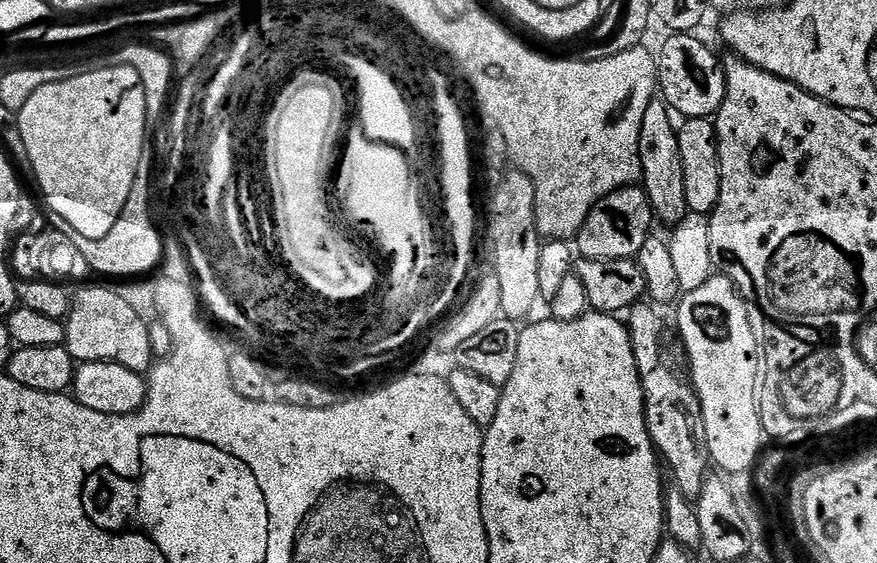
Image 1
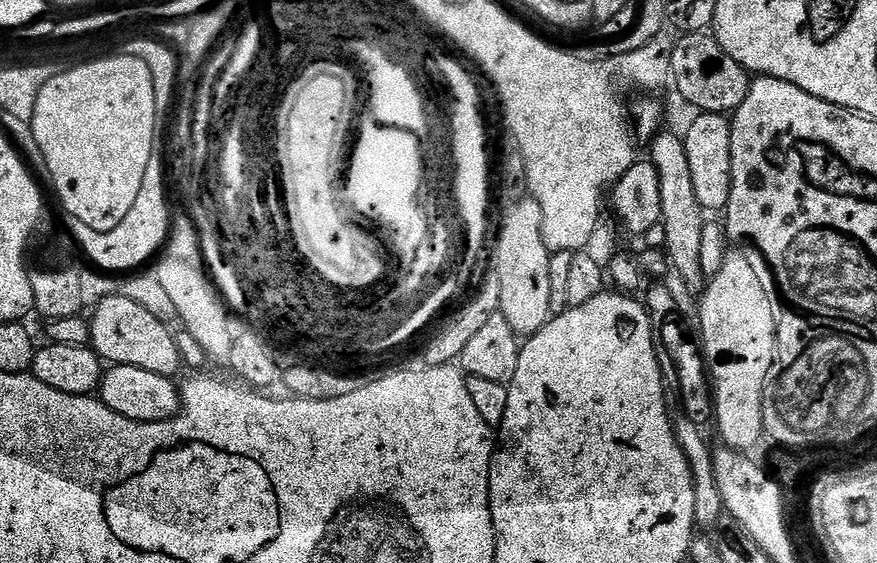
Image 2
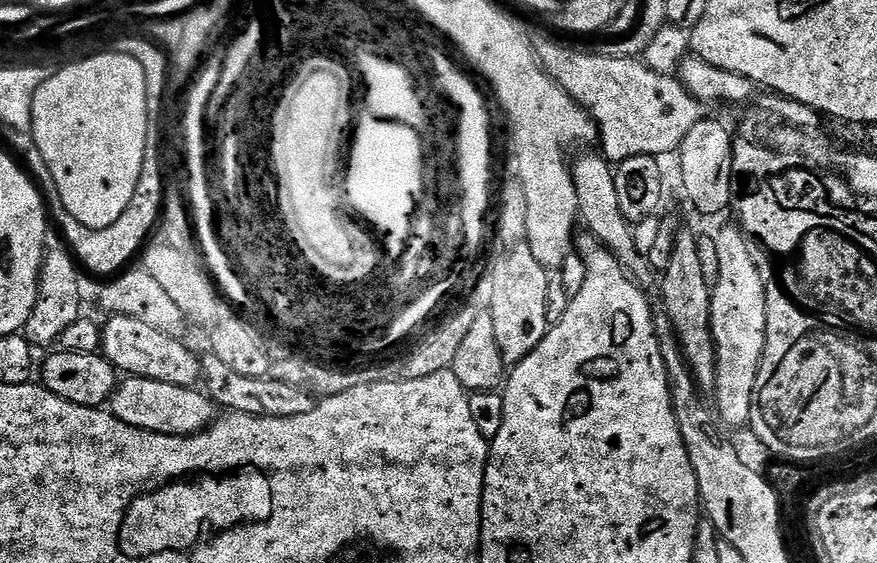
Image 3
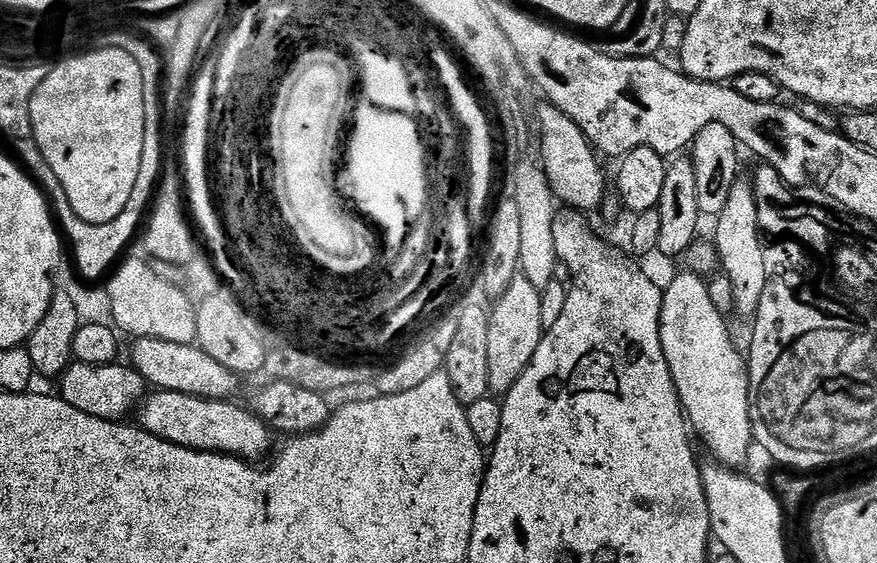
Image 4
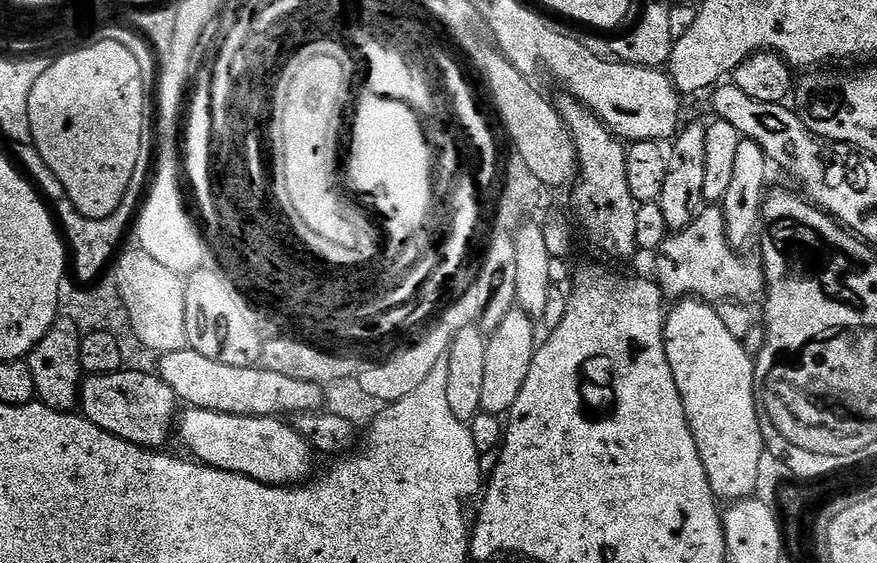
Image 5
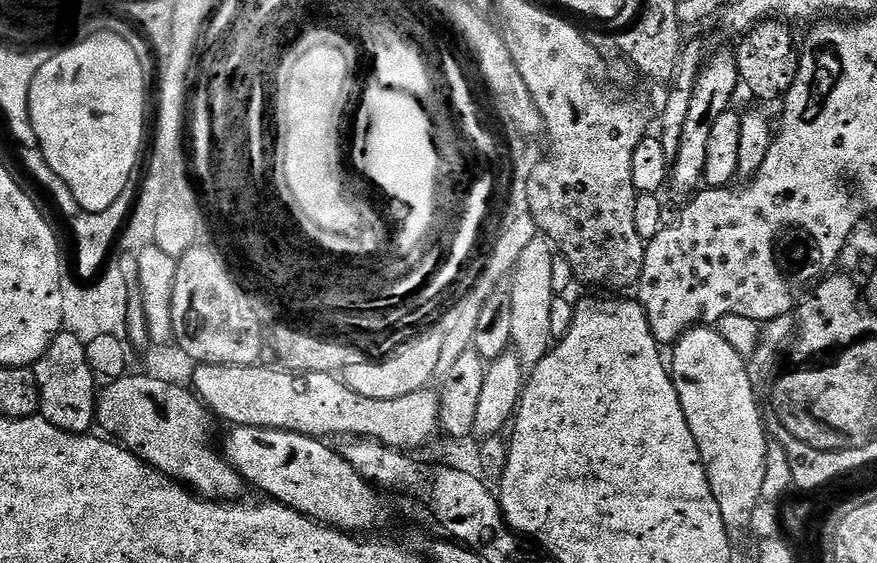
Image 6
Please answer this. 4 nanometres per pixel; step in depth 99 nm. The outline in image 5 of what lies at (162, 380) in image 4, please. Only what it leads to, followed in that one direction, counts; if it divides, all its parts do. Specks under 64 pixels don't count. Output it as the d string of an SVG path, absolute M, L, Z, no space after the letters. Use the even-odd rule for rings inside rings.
M190 347L176 353L161 355L158 361L160 379L166 382L166 386L170 386L170 390L174 390L177 401L190 408L239 416L279 417L281 414L288 414L284 412L310 412L319 409L325 403L324 388L319 384L276 374L261 366L239 368L226 366L222 362L210 362L210 358L198 354Z

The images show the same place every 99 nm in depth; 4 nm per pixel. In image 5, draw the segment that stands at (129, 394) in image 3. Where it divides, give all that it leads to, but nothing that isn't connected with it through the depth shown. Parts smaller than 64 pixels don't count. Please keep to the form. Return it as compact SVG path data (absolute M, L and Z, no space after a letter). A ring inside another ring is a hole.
M185 407L178 416L178 436L179 432L181 442L193 452L189 453L199 463L209 464L211 468L281 486L295 486L313 475L313 448L284 418L239 416Z

